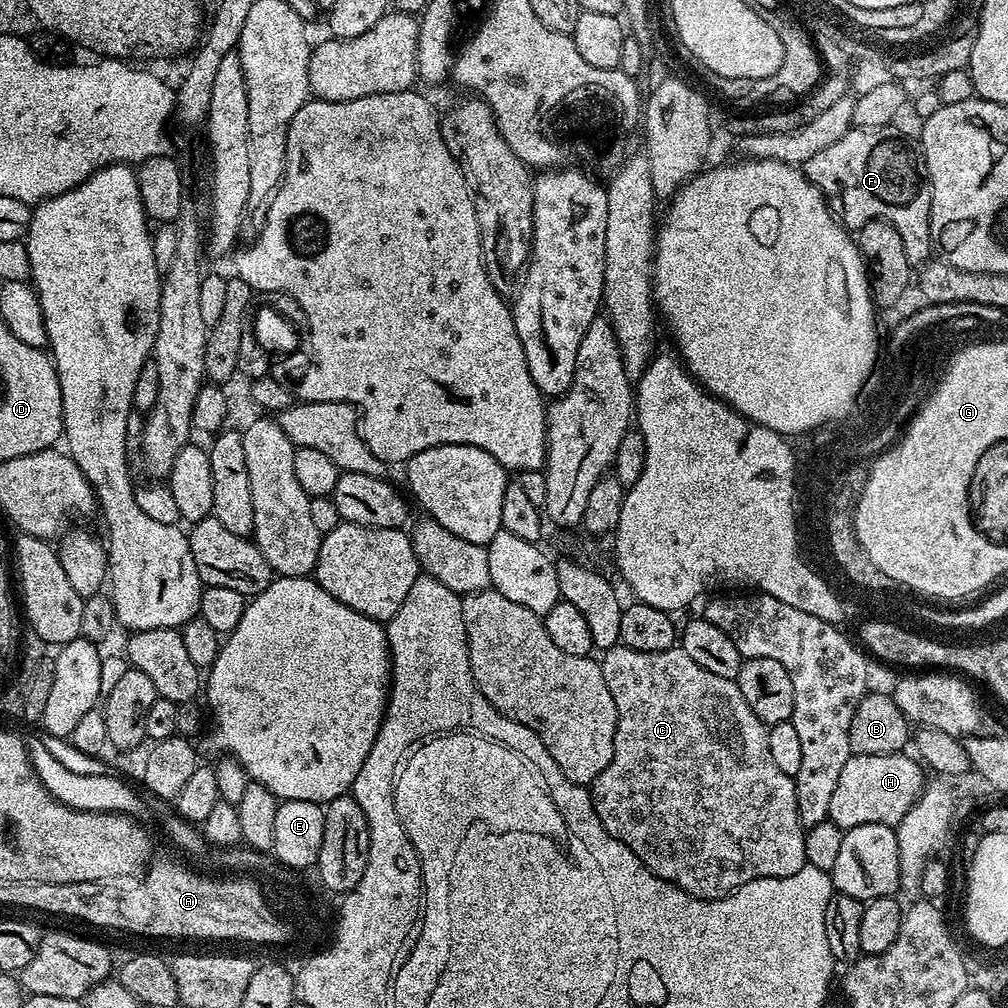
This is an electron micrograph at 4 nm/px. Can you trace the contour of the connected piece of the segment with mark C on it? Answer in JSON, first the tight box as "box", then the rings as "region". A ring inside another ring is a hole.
{"box":[590,643,806,900],"region":[[[618,643],[612,648],[603,649],[599,661],[602,678],[606,678],[606,686],[610,686],[610,698],[614,698],[616,733],[614,758],[610,758],[610,766],[606,766],[606,770],[602,770],[598,778],[594,778],[590,791],[594,810],[598,818],[602,818],[602,826],[606,826],[608,833],[625,844],[658,878],[687,892],[689,896],[697,896],[700,900],[720,900],[758,878],[786,878],[790,874],[798,874],[798,870],[802,870],[806,863],[806,829],[798,818],[796,781],[793,777],[782,774],[782,770],[778,770],[778,765],[770,759],[768,728],[758,718],[758,714],[750,710],[736,681],[718,678],[718,674],[702,670],[702,666],[698,666],[698,662],[694,662],[694,658],[690,658],[690,654],[686,654],[679,646],[661,652],[639,652]]]}

